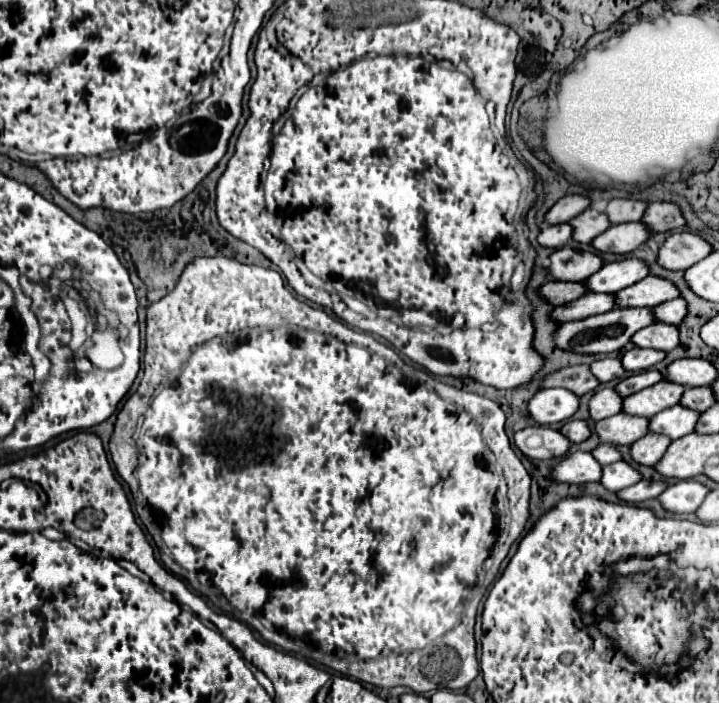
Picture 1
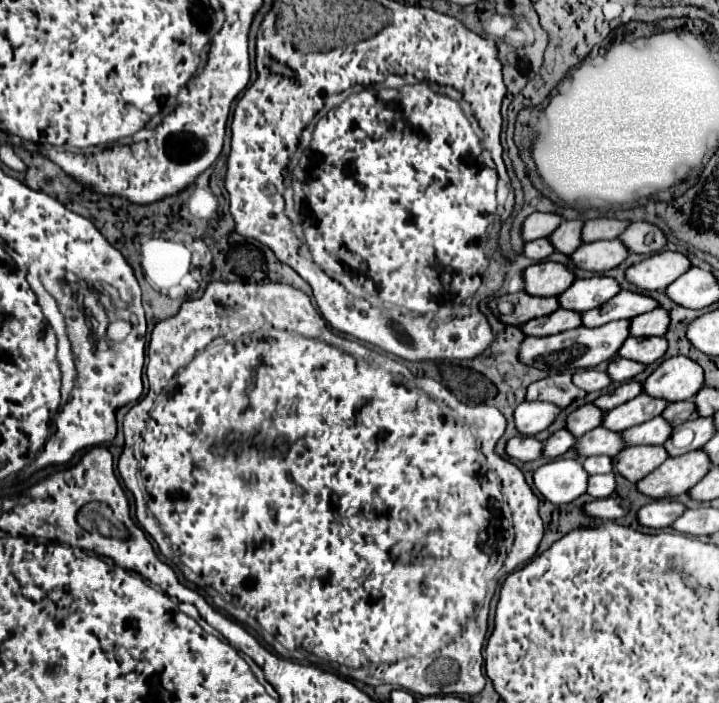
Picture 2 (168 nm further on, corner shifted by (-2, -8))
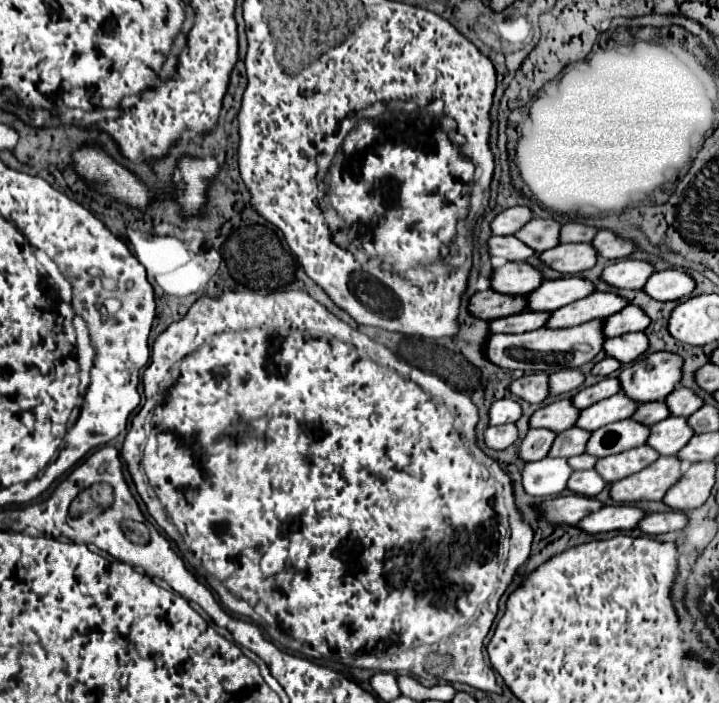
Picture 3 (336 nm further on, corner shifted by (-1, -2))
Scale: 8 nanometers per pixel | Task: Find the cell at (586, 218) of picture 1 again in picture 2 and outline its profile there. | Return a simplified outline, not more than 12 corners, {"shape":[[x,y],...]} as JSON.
{"shape":[[562,221],[550,235],[554,251],[570,255],[582,243],[582,221]]}

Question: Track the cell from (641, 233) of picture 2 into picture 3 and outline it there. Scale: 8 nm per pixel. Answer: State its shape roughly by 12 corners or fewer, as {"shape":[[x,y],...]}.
{"shape":[[611,229],[593,239],[599,257],[623,259],[637,251],[633,239]]}

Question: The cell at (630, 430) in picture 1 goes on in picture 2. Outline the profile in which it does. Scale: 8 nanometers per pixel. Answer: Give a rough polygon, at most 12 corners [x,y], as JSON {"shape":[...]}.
{"shape":[[604,427],[576,439],[580,459],[614,457],[624,449],[620,433]]}

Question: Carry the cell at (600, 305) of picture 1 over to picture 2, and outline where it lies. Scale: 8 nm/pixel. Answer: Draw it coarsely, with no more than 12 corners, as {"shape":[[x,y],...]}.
{"shape":[[554,311],[522,325],[524,335],[556,335],[580,327],[580,313]]}

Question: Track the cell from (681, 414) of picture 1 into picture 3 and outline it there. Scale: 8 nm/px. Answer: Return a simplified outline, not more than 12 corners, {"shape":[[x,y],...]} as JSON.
{"shape":[[625,419],[593,431],[587,453],[615,455],[649,439],[647,425]]}

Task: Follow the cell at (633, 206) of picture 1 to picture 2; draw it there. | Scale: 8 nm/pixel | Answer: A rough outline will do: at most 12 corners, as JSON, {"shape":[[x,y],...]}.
{"shape":[[618,219],[584,221],[582,243],[616,239],[630,223]]}

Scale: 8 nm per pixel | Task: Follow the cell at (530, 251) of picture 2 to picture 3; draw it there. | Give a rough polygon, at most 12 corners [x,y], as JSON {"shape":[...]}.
{"shape":[[493,235],[489,253],[507,261],[525,261],[535,255],[513,235]]}

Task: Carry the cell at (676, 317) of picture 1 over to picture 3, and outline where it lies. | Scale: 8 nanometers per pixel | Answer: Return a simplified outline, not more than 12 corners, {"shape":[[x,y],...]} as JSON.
{"shape":[[627,305],[607,317],[605,337],[645,331],[649,317]]}

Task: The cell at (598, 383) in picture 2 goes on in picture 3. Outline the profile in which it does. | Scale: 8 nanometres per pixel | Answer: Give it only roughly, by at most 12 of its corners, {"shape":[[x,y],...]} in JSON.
{"shape":[[579,369],[551,373],[551,395],[579,389],[585,375]]}

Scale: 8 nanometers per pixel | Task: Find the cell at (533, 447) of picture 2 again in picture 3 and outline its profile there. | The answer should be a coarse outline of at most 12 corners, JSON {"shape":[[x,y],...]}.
{"shape":[[497,425],[485,431],[491,449],[507,449],[519,437],[515,425]]}

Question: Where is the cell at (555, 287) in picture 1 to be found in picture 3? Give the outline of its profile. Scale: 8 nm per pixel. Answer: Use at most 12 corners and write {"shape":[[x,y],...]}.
{"shape":[[493,289],[471,297],[469,311],[487,321],[525,311],[525,295]]}

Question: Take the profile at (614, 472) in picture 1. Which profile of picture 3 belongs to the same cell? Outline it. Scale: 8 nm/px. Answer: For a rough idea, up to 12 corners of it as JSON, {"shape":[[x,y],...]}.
{"shape":[[595,469],[575,471],[567,489],[597,497],[605,479]]}

